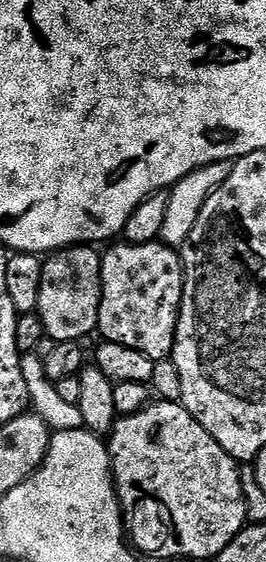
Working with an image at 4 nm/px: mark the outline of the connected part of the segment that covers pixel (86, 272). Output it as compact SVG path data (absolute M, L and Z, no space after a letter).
M75 245L51 255L44 263L36 314L53 343L77 343L99 327L103 257L96 250L91 245Z

